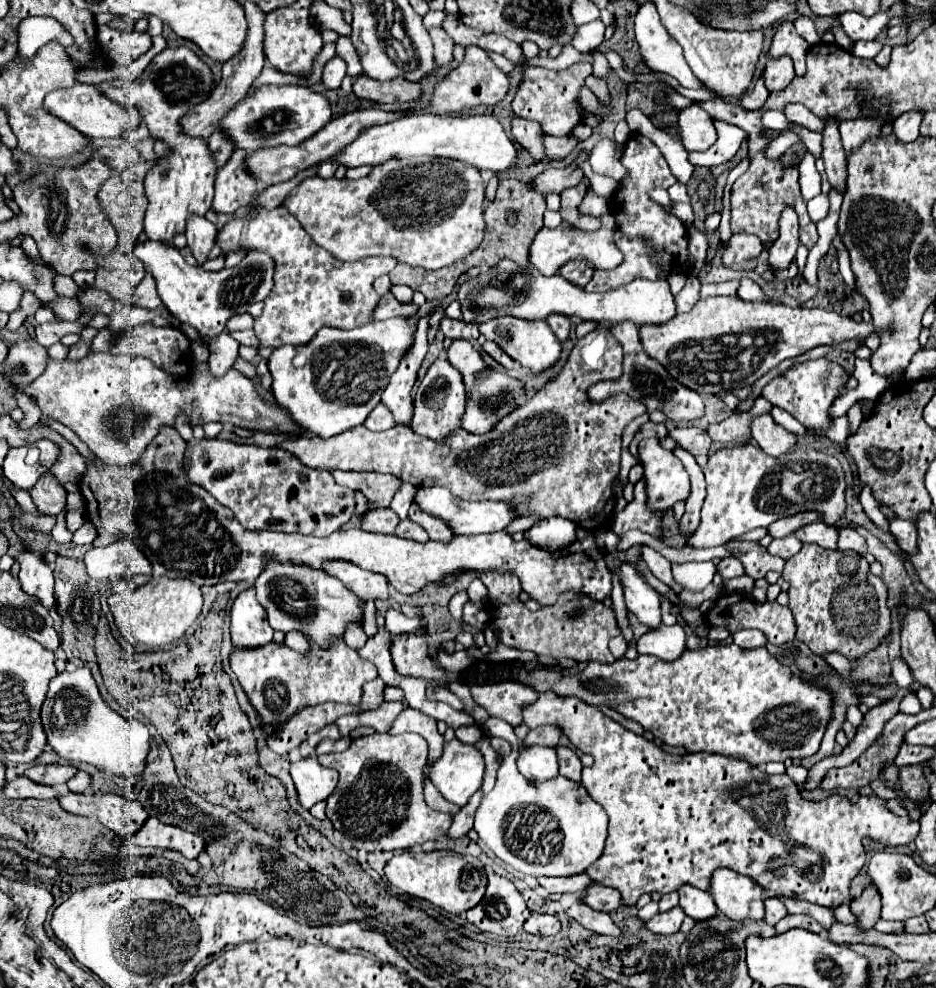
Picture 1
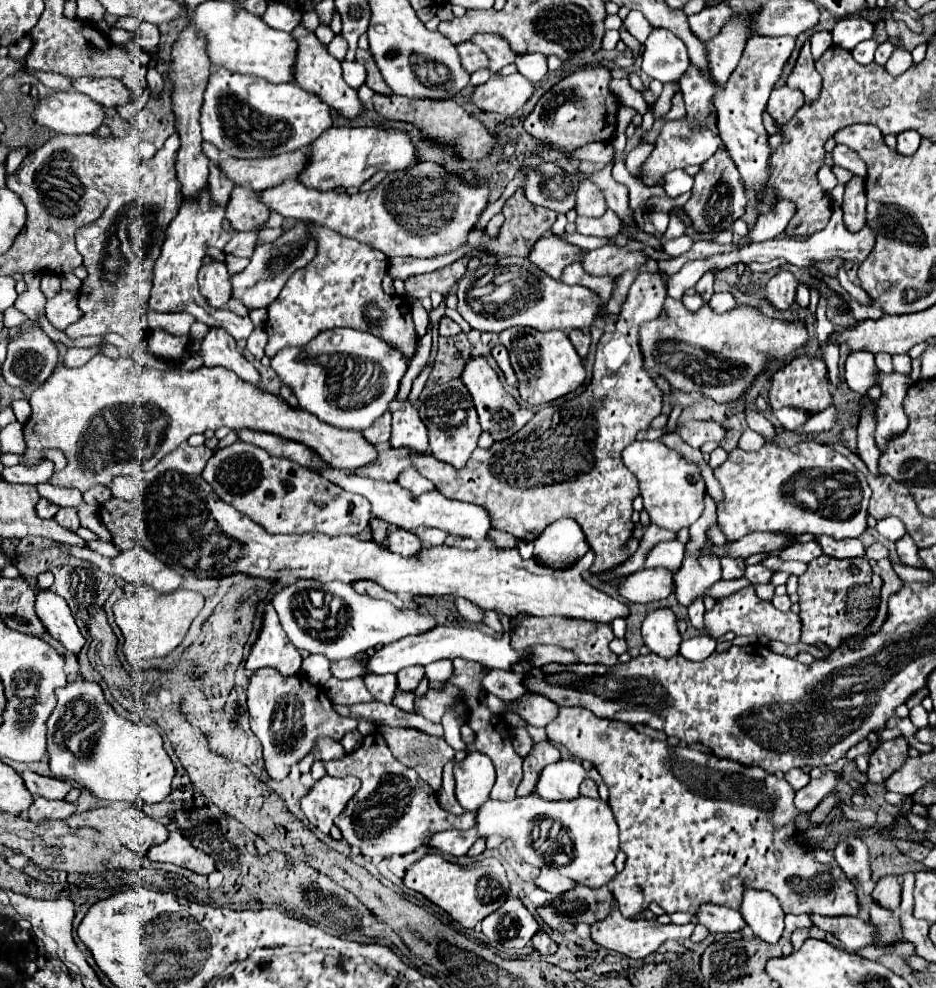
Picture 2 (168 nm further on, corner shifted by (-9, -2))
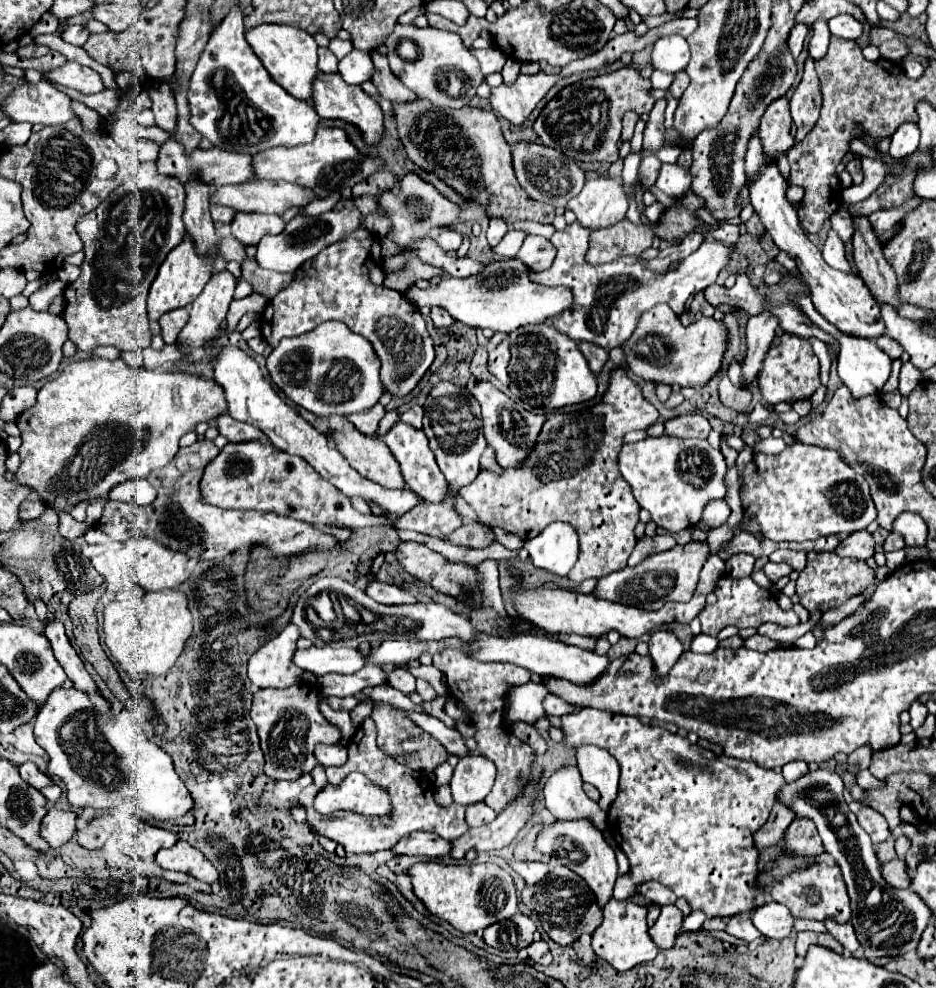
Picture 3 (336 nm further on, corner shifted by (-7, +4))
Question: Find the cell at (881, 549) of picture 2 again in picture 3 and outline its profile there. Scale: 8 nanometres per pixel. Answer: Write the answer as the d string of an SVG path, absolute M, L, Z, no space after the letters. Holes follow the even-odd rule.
M890 533L890 535L886 537L884 545L882 545L884 551L896 551L896 549L902 549L902 547L904 547L904 539L902 539L902 535L898 535L898 533Z

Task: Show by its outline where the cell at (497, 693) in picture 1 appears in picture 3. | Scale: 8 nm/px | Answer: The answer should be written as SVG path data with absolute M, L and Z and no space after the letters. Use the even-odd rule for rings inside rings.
M548 695L548 697L542 701L542 707L544 707L546 717L560 717L560 715L566 715L566 713L570 713L570 711L576 711L574 705L562 701L562 699L556 697L556 695Z

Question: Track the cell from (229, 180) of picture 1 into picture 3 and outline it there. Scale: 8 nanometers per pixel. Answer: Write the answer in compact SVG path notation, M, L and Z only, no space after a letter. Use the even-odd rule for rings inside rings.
M236 213L232 223L232 235L242 245L258 245L264 235L278 235L284 229L284 221L278 215L260 213Z

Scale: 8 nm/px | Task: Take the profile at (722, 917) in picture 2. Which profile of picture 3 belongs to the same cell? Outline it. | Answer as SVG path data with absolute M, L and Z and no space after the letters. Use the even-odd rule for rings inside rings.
M734 915L734 917L728 919L726 933L734 935L734 937L738 937L742 941L748 941L748 943L754 941L756 937L760 937L760 931L752 925L752 921L746 919L746 917L742 917L742 915Z

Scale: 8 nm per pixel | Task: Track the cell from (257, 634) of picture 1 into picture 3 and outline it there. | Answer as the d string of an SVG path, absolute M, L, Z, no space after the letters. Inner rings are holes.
M288 623L274 639L270 639L266 645L262 645L250 659L248 659L248 677L254 683L254 687L288 687L296 681L300 681L302 673L296 663L292 663L292 655L296 653L296 641L300 633L294 623Z

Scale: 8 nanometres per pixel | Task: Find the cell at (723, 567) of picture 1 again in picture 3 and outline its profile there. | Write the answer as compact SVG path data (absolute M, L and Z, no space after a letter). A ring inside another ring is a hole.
M766 563L764 567L762 567L762 571L768 575L768 579L774 583L774 581L778 581L780 577L784 577L784 575L788 575L790 571L792 571L792 567L788 567L786 563Z

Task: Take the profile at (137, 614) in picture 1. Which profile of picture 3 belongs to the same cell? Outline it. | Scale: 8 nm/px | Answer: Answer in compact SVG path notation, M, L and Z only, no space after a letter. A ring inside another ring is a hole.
M168 589L160 593L146 591L134 599L112 601L104 609L104 635L110 653L130 677L136 679L138 673L162 675L174 665L192 635L188 595L178 589Z

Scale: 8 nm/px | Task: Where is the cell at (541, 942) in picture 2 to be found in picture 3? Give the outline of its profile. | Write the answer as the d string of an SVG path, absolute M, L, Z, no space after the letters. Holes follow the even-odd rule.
M544 939L534 941L532 945L528 945L528 957L540 965L550 965L552 961L552 953L548 949L548 943Z

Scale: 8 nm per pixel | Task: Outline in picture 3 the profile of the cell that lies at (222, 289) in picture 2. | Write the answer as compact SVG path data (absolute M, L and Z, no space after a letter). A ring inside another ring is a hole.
M218 271L208 279L204 291L196 297L190 311L190 319L178 335L178 341L188 347L186 361L196 361L190 355L190 351L194 347L200 347L206 339L218 335L220 323L226 317L234 289L236 289L236 277L230 271Z

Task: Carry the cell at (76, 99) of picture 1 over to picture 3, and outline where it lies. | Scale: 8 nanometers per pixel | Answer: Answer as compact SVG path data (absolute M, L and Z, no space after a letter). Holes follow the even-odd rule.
M44 79L36 85L24 83L14 89L14 93L2 103L2 109L16 123L60 125L74 119L72 99Z

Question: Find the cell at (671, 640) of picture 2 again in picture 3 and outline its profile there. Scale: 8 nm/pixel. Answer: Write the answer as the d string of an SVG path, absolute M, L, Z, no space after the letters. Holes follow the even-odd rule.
M658 629L650 635L648 647L650 647L650 657L656 665L656 671L660 675L668 673L672 669L672 665L678 661L680 653L684 651L682 643L676 639L676 635L672 635L670 631L664 631L664 629Z

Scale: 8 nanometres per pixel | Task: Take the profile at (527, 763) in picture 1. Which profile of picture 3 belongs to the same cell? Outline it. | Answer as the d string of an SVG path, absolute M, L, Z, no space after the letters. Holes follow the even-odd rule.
M576 765L560 767L550 775L544 785L544 801L546 809L556 819L588 817L598 829L606 829L606 813L598 809L598 803L584 793L582 777Z

